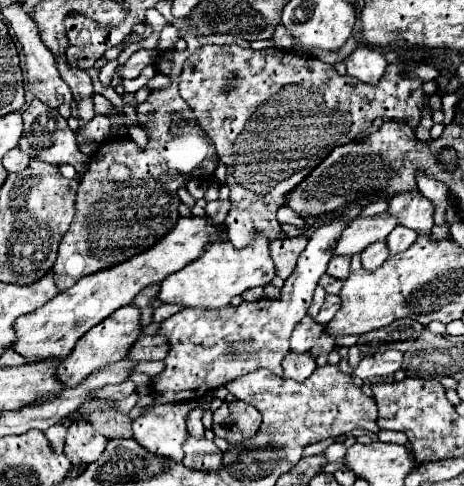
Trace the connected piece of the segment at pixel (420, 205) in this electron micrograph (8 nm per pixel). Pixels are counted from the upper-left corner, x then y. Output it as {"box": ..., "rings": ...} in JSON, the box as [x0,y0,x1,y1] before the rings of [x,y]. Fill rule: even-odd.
{"box":[387,191,435,233],"rings":[[[413,191],[413,193],[405,193],[405,195],[395,195],[389,201],[387,213],[397,217],[397,221],[403,227],[429,233],[434,225],[435,205],[429,203],[429,199],[425,199],[421,191]]]}

